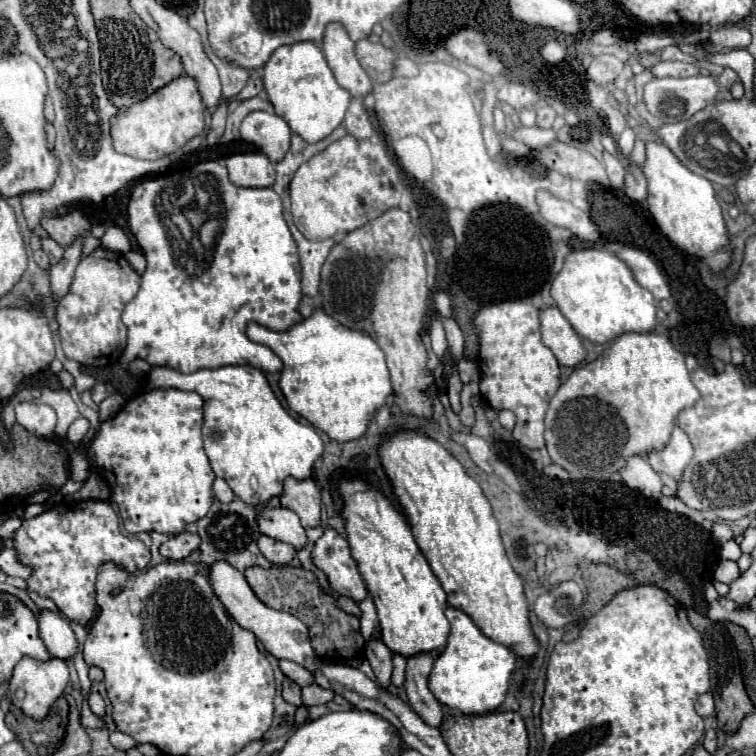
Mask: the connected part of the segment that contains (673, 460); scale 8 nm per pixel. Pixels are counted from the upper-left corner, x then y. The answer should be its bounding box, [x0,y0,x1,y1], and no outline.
[648,426,694,482]

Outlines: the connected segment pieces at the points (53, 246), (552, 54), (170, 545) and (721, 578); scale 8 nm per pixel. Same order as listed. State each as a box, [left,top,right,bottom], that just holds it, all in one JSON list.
[[42,236,64,264],[540,40,564,64],[160,532,200,560],[714,560,741,584]]

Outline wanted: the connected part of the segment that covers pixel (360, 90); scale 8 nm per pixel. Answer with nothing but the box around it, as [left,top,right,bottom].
[322,24,372,98]

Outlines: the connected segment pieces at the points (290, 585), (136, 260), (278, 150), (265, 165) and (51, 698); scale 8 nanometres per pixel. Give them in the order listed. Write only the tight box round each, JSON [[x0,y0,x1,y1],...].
[[244,566,364,660],[126,252,146,274],[240,112,290,162],[226,152,274,188],[10,658,68,720]]

